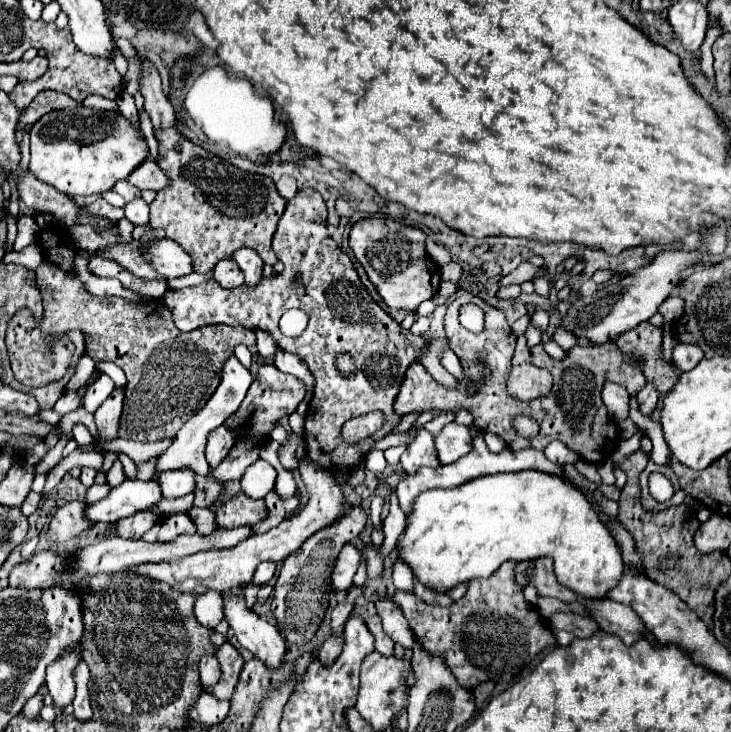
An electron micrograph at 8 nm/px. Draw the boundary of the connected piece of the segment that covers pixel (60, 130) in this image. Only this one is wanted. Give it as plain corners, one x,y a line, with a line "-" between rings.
74,107
74,109
58,109
42,115
30,129
30,149
32,161
30,169
34,175
56,187
66,195
100,195
116,185
118,179
126,179
142,161
148,159
150,151
142,133
120,113
120,111
98,111
94,107

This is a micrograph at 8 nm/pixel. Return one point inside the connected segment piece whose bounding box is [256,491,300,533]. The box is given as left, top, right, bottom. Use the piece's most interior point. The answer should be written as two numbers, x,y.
279,509

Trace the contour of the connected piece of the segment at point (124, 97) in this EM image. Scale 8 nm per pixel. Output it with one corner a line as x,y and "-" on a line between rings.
122,91
120,97
116,99
116,103
118,103
118,109
120,109
128,119
132,119
132,123
138,125
138,109
136,109
136,105
134,105
134,97
128,95
126,91

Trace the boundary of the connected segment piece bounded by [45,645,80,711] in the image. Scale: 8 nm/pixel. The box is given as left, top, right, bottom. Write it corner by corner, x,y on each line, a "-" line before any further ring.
80,645
76,651
66,653
60,661
52,663
46,671
45,684
48,687
49,694
54,699
54,709
62,711
66,705
72,703
74,699
74,667
80,661

